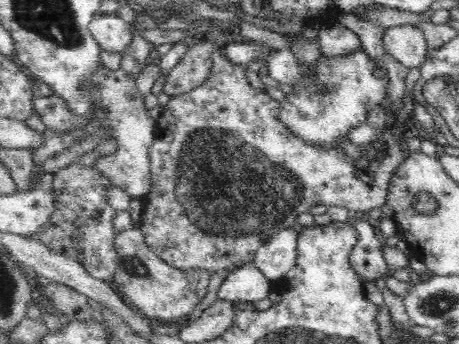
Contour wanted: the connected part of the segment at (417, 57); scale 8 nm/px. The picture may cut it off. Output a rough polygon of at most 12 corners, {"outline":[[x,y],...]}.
{"outline":[[419,26],[385,30],[384,50],[408,68],[429,51]]}

